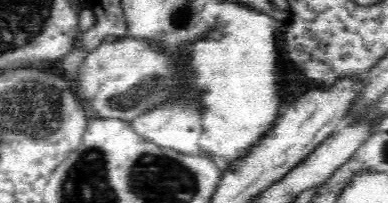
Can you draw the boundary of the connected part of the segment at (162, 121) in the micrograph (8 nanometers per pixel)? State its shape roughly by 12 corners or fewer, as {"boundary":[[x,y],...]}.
{"boundary":[[151,110],[129,123],[155,146],[197,156],[193,110]]}

